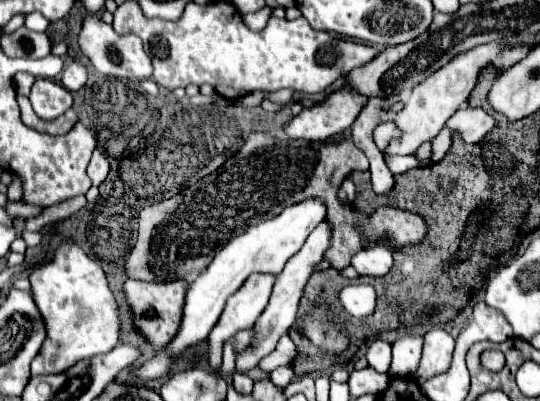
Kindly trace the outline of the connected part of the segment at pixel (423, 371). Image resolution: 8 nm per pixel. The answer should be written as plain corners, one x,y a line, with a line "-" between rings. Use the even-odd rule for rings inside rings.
432,328
430,332
426,332
422,362
420,368
416,370
416,380
422,384
430,376
446,372
452,362
452,350
454,350
454,338
446,330

